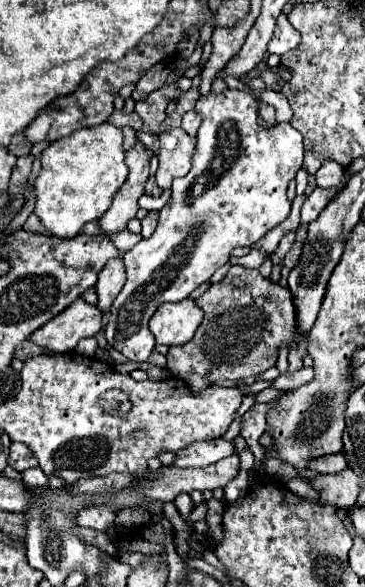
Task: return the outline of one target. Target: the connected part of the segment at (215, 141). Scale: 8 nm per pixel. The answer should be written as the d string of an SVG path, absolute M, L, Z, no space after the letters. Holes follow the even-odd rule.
M244 91L208 93L196 101L196 111L202 117L198 129L198 145L194 165L186 177L174 179L170 201L160 211L160 221L150 239L136 243L126 255L126 283L112 303L110 319L106 325L108 343L130 361L146 361L154 349L154 335L148 329L148 321L160 303L178 303L186 299L198 285L210 281L216 269L228 263L234 247L250 247L262 239L272 227L282 223L290 213L290 201L286 197L288 183L296 177L304 159L302 135L290 123L280 127L262 127L256 121L258 103ZM196 183L202 183L202 193L192 195Z

